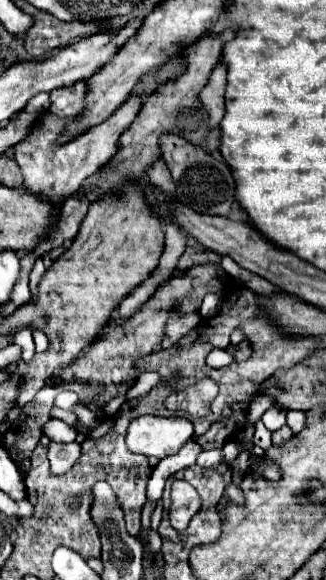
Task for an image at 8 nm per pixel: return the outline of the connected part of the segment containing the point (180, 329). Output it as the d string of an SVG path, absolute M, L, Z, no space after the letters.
M193 314L193 316L171 316L167 322L167 330L165 330L165 340L161 344L161 348L171 348L173 344L177 344L189 330L193 330L199 324L201 316Z

